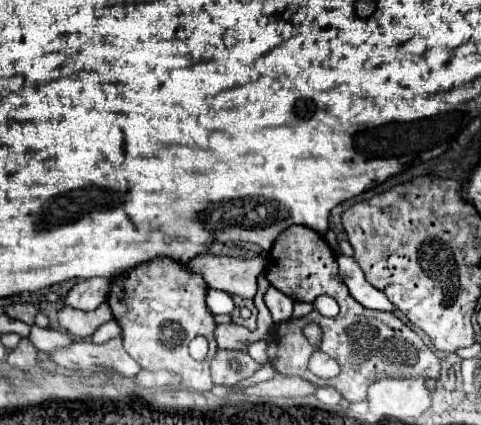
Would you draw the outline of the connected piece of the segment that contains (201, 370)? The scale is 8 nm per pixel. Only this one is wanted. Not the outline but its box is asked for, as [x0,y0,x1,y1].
[108,256,218,390]

